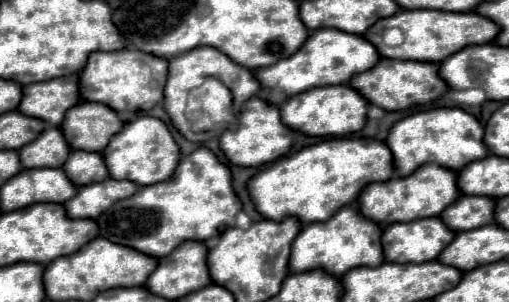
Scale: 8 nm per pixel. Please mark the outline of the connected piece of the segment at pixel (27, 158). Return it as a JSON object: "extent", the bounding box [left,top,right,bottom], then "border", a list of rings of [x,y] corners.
{"extent":[19,128,71,168],"border":[[[47,128],[33,142],[19,150],[21,168],[61,168],[71,148],[67,146],[61,130]]]}

